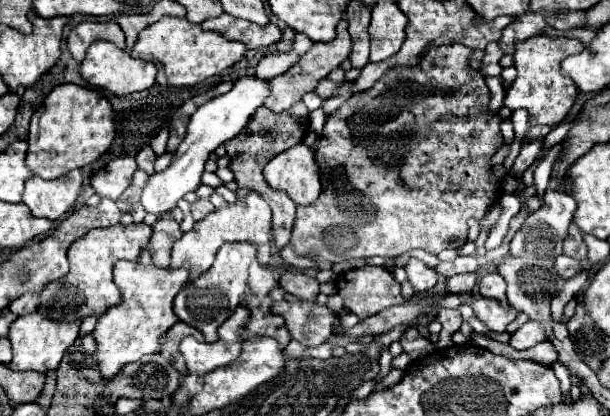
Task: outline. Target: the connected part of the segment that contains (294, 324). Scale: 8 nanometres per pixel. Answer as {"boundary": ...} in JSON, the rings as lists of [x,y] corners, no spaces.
{"boundary":[[[278,301],[270,307],[272,313],[282,315],[286,319],[286,327],[290,335],[306,347],[316,347],[332,335],[332,327],[338,319],[326,305],[312,303],[310,313],[306,315],[304,301]]]}

